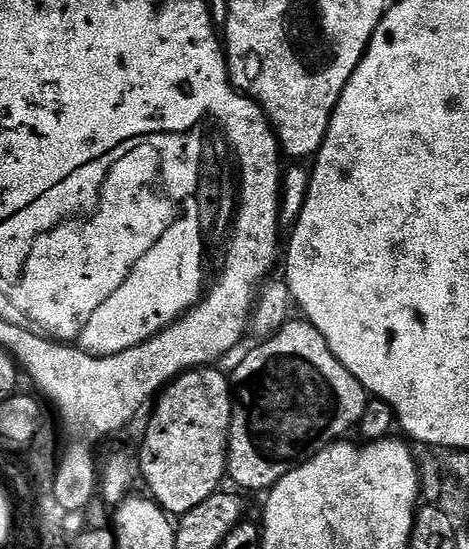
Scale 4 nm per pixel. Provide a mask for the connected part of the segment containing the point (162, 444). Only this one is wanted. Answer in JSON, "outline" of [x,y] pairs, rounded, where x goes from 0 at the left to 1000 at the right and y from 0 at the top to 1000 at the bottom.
{"outline":[[[407,670],[384,681],[371,696],[358,696],[328,734],[330,749],[313,776],[313,807],[305,812],[305,863],[322,891],[316,893],[320,905],[367,940],[401,936],[420,925],[420,918],[446,911],[446,903],[461,900],[473,887],[467,883],[486,862],[484,803],[493,798],[493,760],[501,754],[493,696],[484,689],[441,689],[441,678],[433,670]]]}

